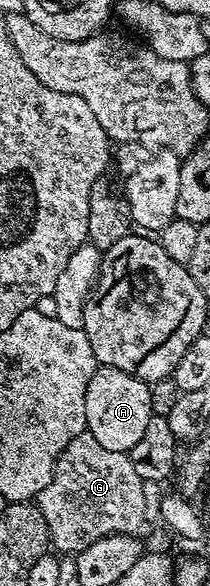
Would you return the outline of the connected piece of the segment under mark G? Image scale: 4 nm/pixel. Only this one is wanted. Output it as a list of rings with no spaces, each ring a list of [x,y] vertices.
[[[80,434],[56,461],[50,484],[46,484],[38,499],[40,512],[48,529],[51,549],[61,550],[56,552],[64,556],[75,556],[86,549],[90,542],[96,542],[99,538],[115,534],[139,535],[139,530],[144,526],[144,517],[148,514],[148,498],[144,495],[144,490],[146,483],[140,479],[138,472],[134,472],[134,464],[127,454],[110,452],[102,448],[102,444],[98,444],[92,434]]]

